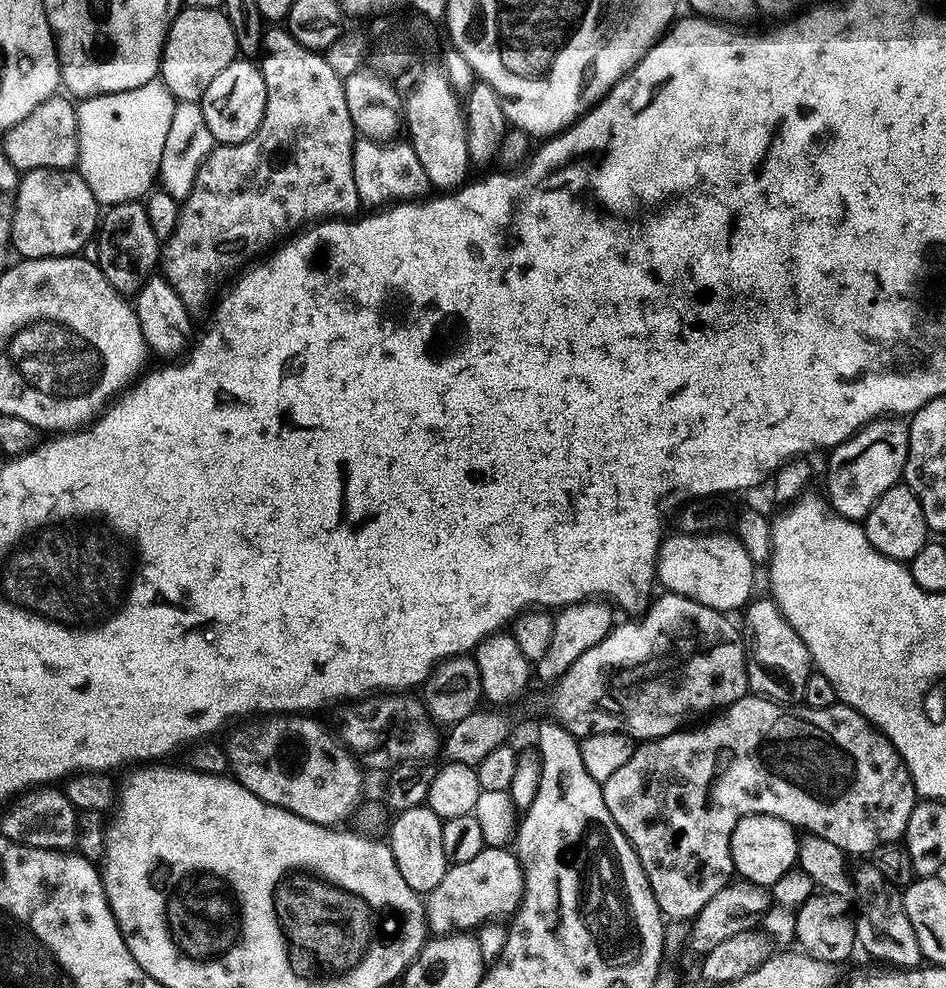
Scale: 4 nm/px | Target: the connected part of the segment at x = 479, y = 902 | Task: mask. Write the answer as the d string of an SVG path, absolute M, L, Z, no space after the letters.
M486 846L475 858L470 858L470 862L458 862L445 868L437 880L440 881L433 886L432 893L426 896L426 924L436 934L476 930L472 928L491 916L511 917L524 896L524 871L520 869L515 851L507 847Z

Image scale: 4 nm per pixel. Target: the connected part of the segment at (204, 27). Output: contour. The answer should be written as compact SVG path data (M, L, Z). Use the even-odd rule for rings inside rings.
M181 7L172 20L168 37L164 40L164 55L160 58L158 76L177 101L199 101L206 86L210 86L210 82L214 82L214 78L218 78L218 74L222 74L222 70L226 70L226 66L230 66L230 62L237 59L237 56L234 30L221 9Z

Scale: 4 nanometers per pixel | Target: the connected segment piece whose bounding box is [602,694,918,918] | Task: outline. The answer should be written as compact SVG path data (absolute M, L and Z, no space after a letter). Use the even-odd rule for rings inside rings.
M749 694L729 704L712 718L709 724L704 724L701 728L689 727L687 730L671 732L669 736L659 736L657 740L643 741L634 750L630 762L626 762L626 766L618 769L602 785L606 798L606 810L610 810L614 822L618 822L622 834L626 834L626 838L632 844L632 849L638 854L642 862L642 870L650 882L650 890L665 917L695 918L702 910L702 906L706 906L706 902L710 902L710 898L714 898L714 894L718 894L718 890L722 890L725 884L733 879L730 838L741 816L773 816L779 820L785 820L787 824L797 829L818 834L818 838L826 842L834 842L834 846L843 848L848 854L852 852L870 854L879 844L890 844L903 837L906 822L910 822L912 808L918 799L912 775L904 765L904 760L900 757L898 750L892 745L892 741L880 729L872 725L872 721L867 720L857 708L850 708L843 702L832 704L829 708L781 706L774 700L767 700L765 696Z

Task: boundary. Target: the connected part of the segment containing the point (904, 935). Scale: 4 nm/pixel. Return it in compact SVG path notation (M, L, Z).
M864 862L861 868L850 872L851 891L856 894L854 900L854 923L856 925L856 942L862 949L878 960L886 960L887 965L900 970L915 968L921 963L918 938L914 938L914 926L910 926L910 918L906 918L903 899L892 900L893 893L882 874L871 862Z

